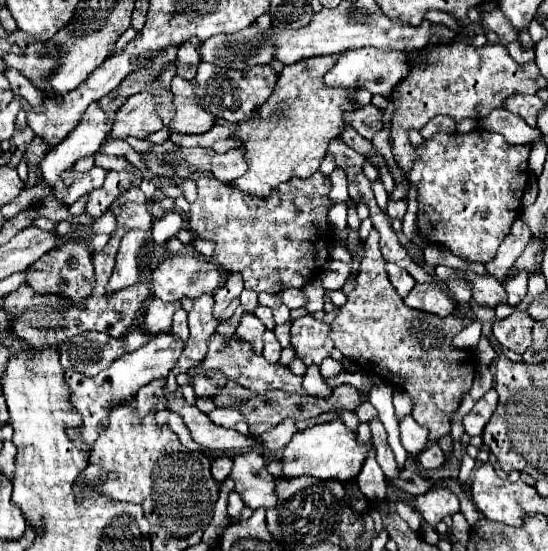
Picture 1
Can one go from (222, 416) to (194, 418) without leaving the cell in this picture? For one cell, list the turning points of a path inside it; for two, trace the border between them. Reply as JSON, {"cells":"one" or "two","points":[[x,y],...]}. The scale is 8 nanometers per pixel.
{"cells":"two","points":[[208,414],[209,418],[219,426],[224,426],[225,428],[233,428],[233,430],[237,430],[237,432],[244,433],[244,435],[251,434]]}

